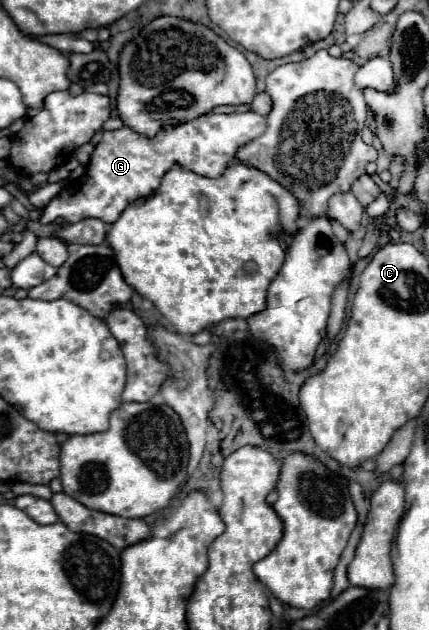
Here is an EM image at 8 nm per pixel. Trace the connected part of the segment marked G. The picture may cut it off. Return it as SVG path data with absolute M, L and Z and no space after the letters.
M207 112L181 124L161 126L153 136L139 134L129 126L123 126L121 130L107 130L95 146L85 174L71 182L67 190L61 190L43 208L39 222L51 224L55 218L63 218L73 224L83 218L99 218L113 224L131 202L151 196L159 188L163 174L173 164L181 164L183 168L207 178L219 178L225 168L233 164L237 150L259 138L265 128L267 118L257 112Z

